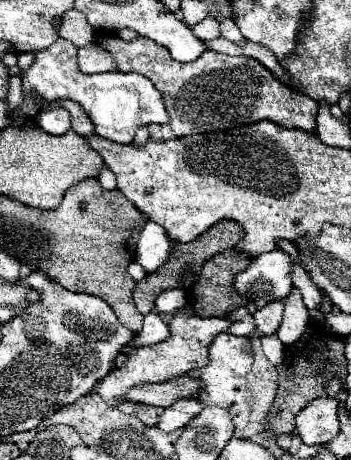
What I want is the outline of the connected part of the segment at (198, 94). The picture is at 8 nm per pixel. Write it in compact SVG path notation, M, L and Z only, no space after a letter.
M105 36L99 40L99 44L115 58L119 70L143 74L157 86L171 116L169 124L177 136L229 130L257 120L273 120L285 128L301 128L309 132L315 130L319 104L285 86L255 58L227 56L205 50L197 60L183 64L173 60L159 44L153 44L141 36L129 42L121 40L119 36Z

